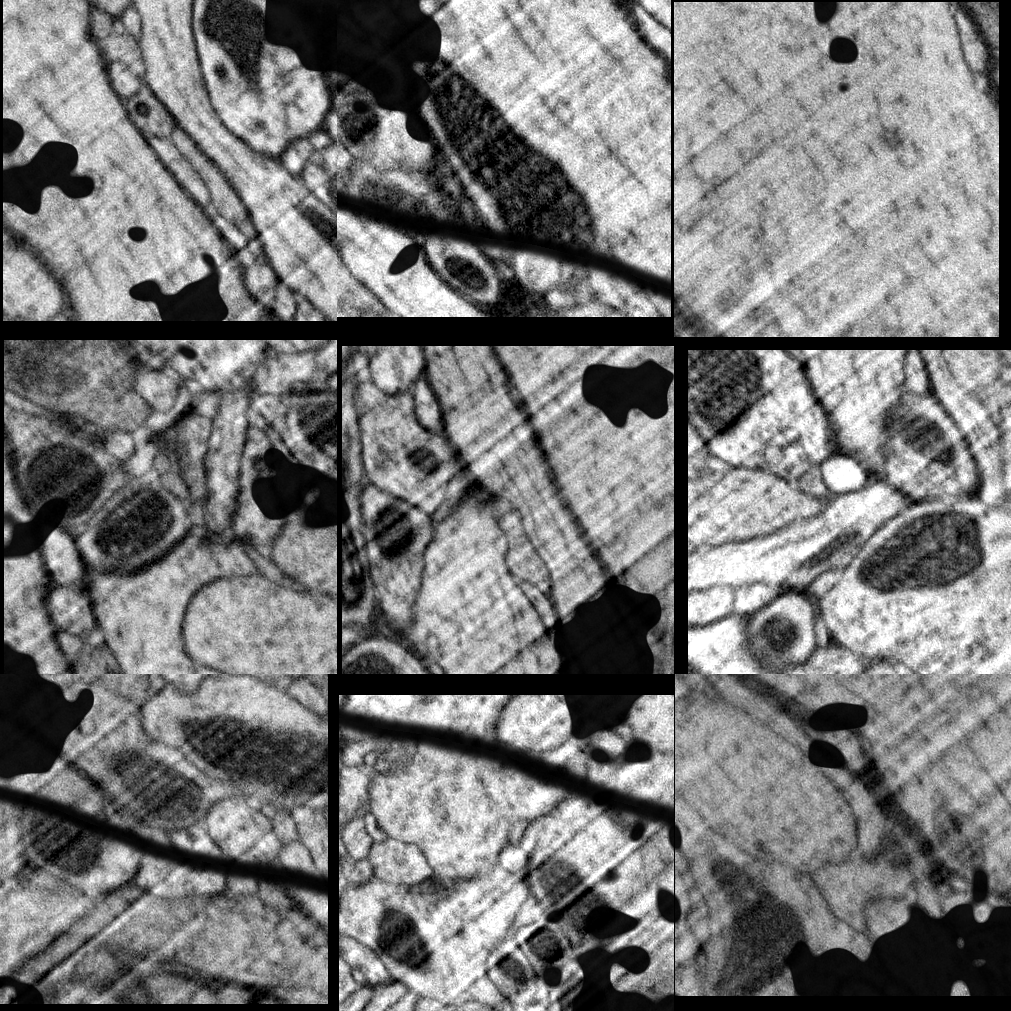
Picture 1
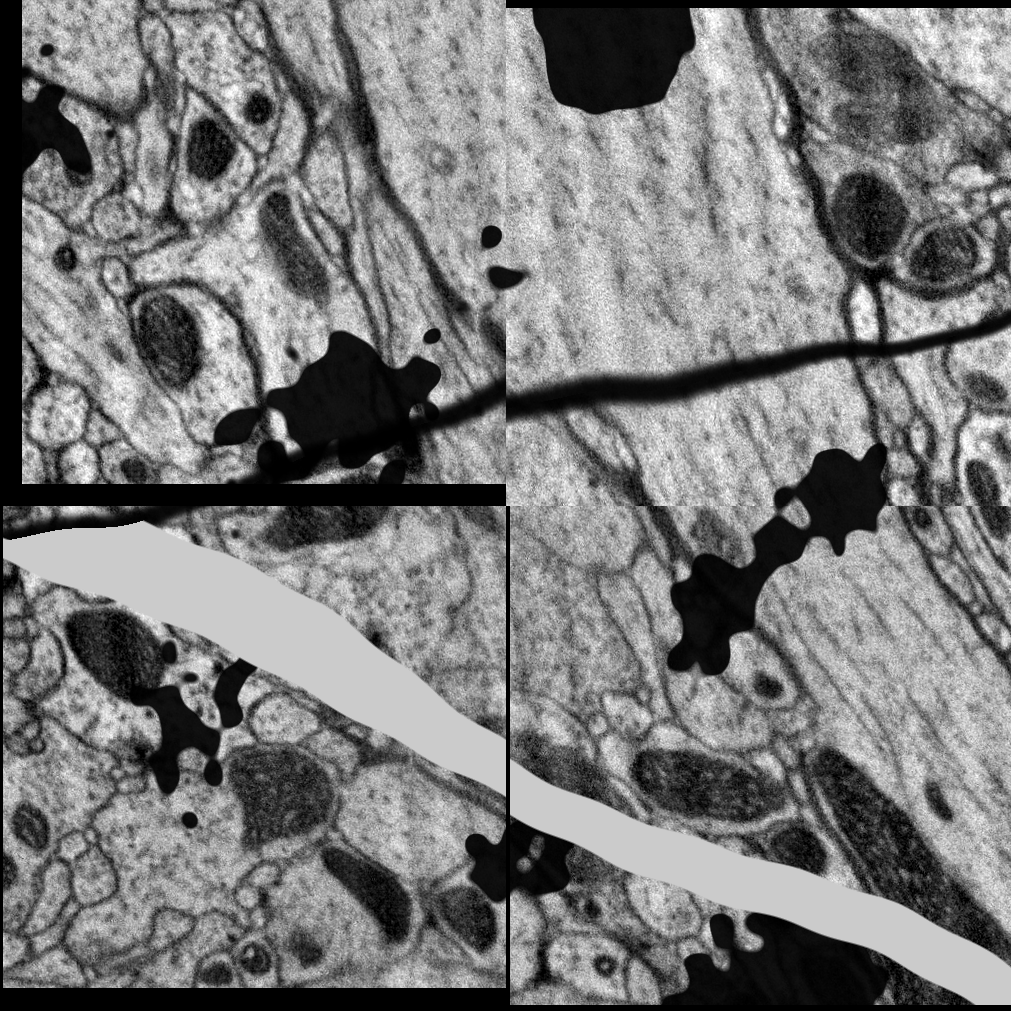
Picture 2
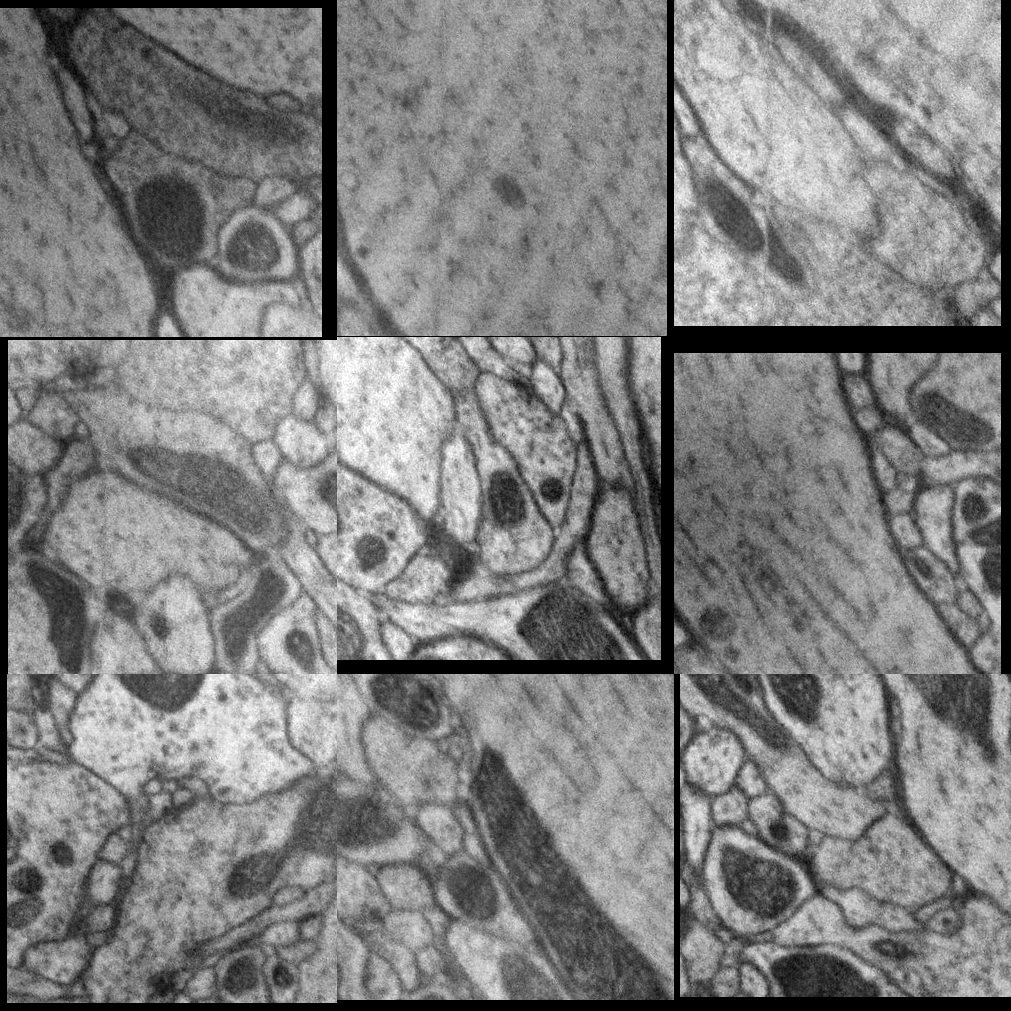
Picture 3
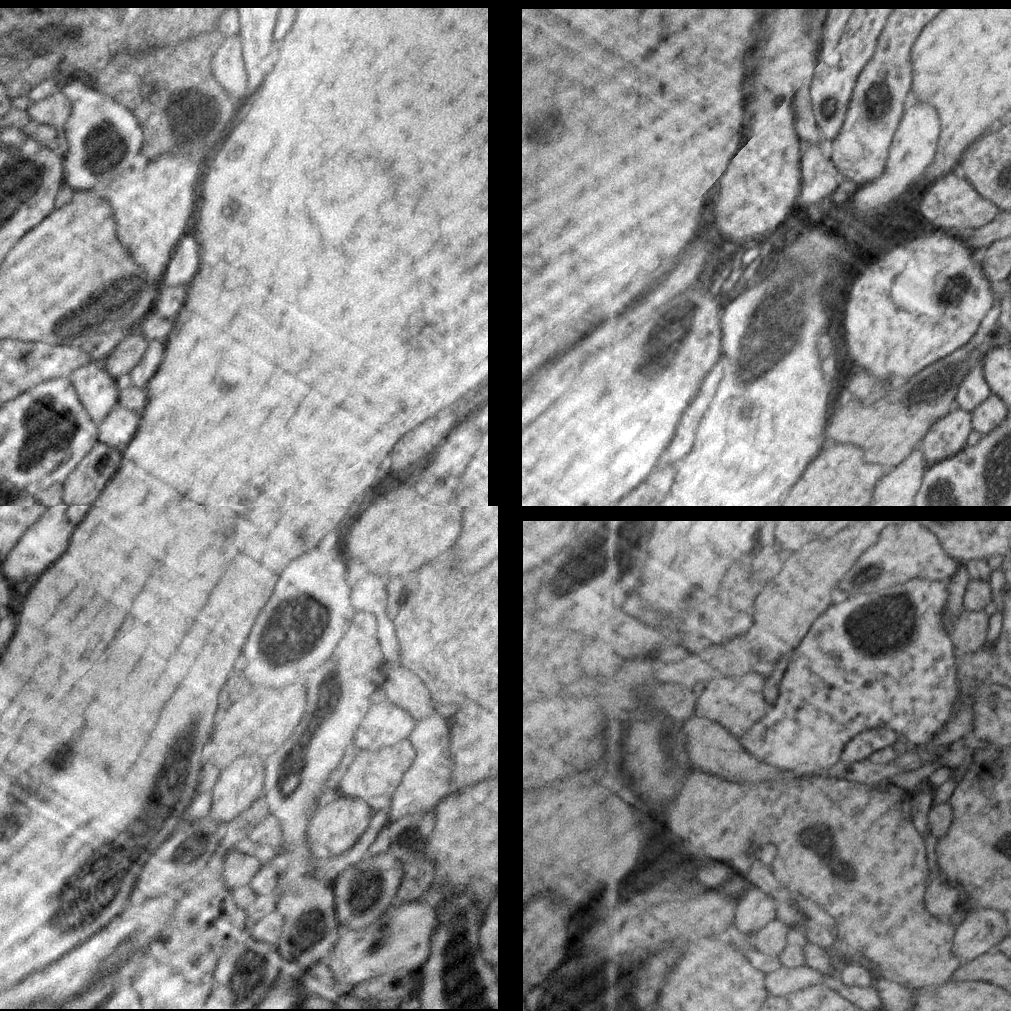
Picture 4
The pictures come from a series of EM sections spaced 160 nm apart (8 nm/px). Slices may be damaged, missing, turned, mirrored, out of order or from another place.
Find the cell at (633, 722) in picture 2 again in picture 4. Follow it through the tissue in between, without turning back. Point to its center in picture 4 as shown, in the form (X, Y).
(382, 725)

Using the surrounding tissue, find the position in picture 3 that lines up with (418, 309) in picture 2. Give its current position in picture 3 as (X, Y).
(712, 1)

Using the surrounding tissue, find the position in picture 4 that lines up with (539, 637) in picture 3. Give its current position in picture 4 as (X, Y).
(839, 262)

